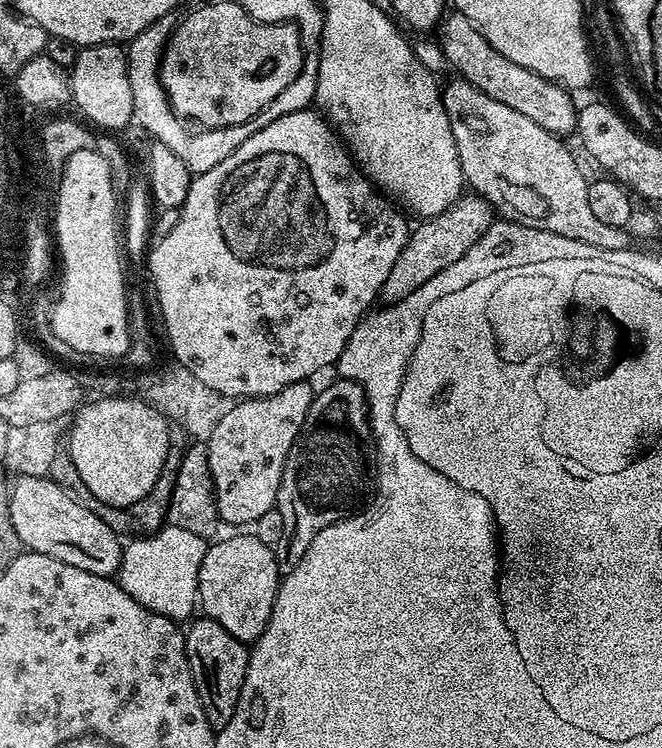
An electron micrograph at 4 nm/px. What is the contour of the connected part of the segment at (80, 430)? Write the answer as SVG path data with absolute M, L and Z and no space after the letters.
M135 395L105 396L75 413L67 455L84 488L101 505L128 507L150 494L167 460L168 423L158 410Z

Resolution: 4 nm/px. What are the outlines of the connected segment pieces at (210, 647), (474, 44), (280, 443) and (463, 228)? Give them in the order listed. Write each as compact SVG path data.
M207 618L193 619L184 632L184 649L188 655L188 665L202 702L206 718L214 730L219 730L234 718L234 710L240 701L244 679L248 673L249 645L243 644L234 634L230 634L218 622Z
M452 10L443 17L439 25L440 48L444 56L457 68L459 75L470 81L482 94L490 94L502 106L510 106L510 110L518 110L518 114L526 114L542 130L561 138L568 138L576 132L576 114L578 104L572 101L573 93L563 84L557 84L554 80L547 80L534 70L526 70L526 66L518 66L518 62L510 62L506 54L498 54L490 42L472 26L472 23L461 14Z
M299 380L286 386L278 394L241 399L235 407L235 412L227 416L224 423L218 424L210 434L206 441L209 466L213 476L217 514L225 525L252 524L276 508L276 492L280 488L286 458L300 436L302 426L306 422L306 414L312 408L314 388L310 385L308 380Z
M475 194L461 195L456 203L450 205L442 214L429 216L411 229L406 246L402 246L402 254L398 254L398 262L390 269L390 275L382 286L379 299L385 305L397 304L406 294L418 290L418 286L426 285L434 274L439 274L446 266L458 262L475 243L478 242L494 221L494 209L481 196Z

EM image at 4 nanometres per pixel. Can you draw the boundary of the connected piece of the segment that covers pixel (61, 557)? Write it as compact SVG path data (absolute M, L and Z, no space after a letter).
M21 474L15 478L17 480L9 491L8 505L21 545L99 577L112 578L119 573L124 557L121 537L110 529L95 509L92 511L80 504L52 478Z

